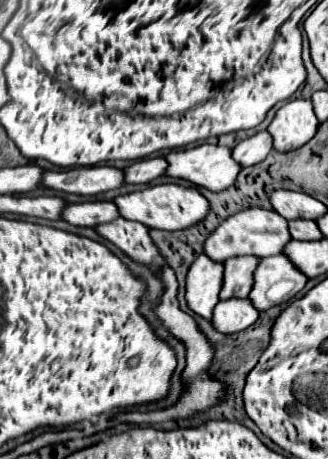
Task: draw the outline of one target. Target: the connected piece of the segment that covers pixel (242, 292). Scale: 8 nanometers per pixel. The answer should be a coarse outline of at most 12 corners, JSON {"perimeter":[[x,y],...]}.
{"perimeter":[[257,258],[225,262],[221,300],[247,298]]}

